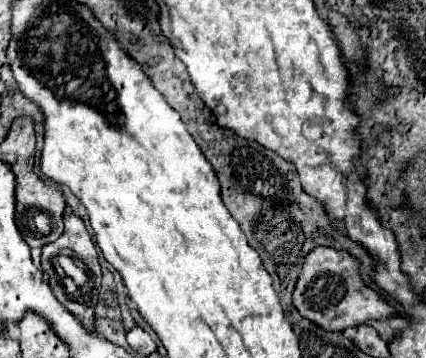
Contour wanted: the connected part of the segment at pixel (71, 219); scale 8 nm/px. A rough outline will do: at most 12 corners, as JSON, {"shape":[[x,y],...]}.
{"shape":[[64,216],[64,234],[48,246],[64,248],[84,262],[101,286],[102,272],[96,246],[82,218]]}

